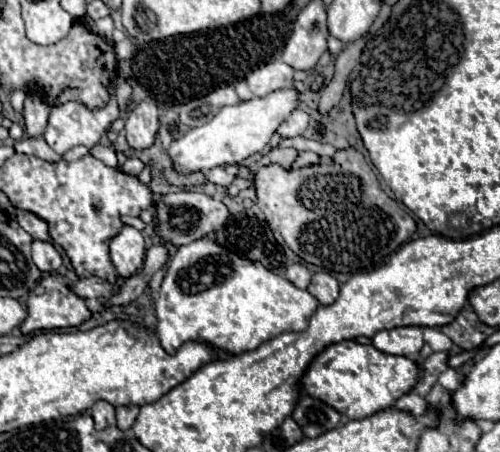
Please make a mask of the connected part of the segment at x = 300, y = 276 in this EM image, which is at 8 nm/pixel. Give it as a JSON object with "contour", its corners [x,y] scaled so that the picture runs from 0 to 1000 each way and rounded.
{"contour":[[[588,582],[576,591],[572,600],[572,617],[584,622],[596,639],[612,639],[620,631],[620,617],[624,617],[624,604],[604,586],[604,582]]]}

